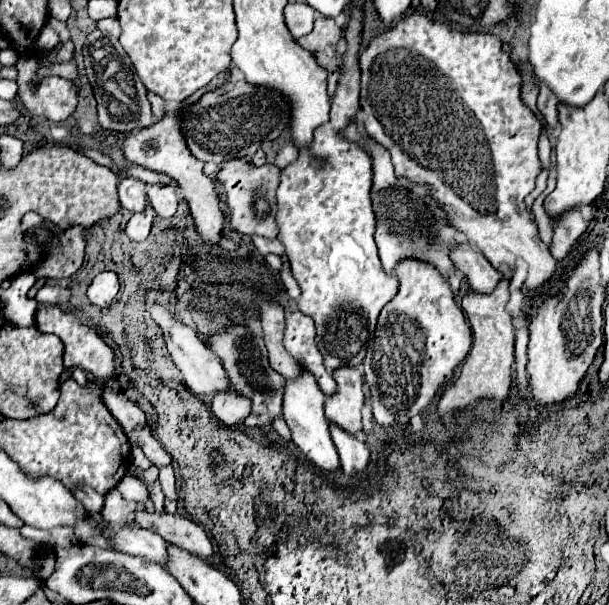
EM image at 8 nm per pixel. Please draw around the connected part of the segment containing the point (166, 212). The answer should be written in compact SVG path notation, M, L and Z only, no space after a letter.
M156 183L148 189L148 199L154 207L154 211L160 215L160 217L172 217L176 213L176 207L178 207L178 195L176 195L176 187L174 185L162 185L162 183Z

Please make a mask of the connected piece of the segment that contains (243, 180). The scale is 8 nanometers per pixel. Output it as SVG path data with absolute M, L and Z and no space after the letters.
M234 159L224 163L224 169L218 173L218 183L226 187L226 199L230 207L230 225L234 231L242 235L260 235L266 239L274 239L278 235L278 227L274 221L276 215L276 201L274 191L280 181L280 169L276 165L262 165L254 167L242 159Z

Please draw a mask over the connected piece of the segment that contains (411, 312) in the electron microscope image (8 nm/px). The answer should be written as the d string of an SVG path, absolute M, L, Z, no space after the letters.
M404 259L394 267L394 275L400 279L400 291L380 311L374 341L368 347L364 359L364 379L370 383L370 393L374 401L374 419L380 425L392 425L392 423L404 425L410 421L414 413L422 413L434 399L436 391L452 379L454 369L468 355L472 343L470 327L464 319L462 309L454 299L454 293L448 281L438 273L438 269L432 263L418 259Z

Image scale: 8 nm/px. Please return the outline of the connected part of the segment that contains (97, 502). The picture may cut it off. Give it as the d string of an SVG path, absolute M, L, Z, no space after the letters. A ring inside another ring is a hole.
M72 489L72 495L90 511L90 513L100 513L104 497L100 497L100 493L96 493L94 489Z

